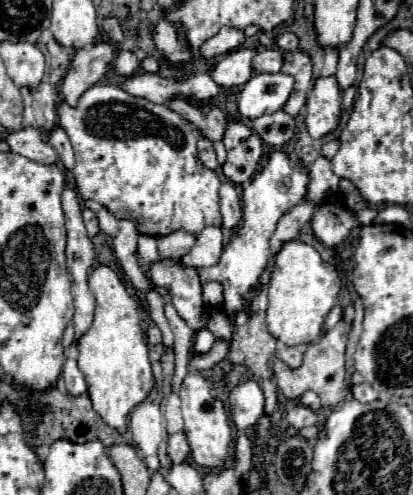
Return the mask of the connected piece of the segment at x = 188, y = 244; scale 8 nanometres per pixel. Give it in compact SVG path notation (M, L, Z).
M175 231L167 237L159 237L159 255L161 259L167 259L167 257L173 257L173 259L179 259L183 257L195 243L195 235L187 233L187 231Z

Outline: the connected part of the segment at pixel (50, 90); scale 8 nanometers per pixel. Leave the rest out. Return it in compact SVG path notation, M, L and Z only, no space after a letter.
M41 83L35 93L29 89L21 91L23 95L23 127L35 127L39 131L53 131L57 123L57 105L59 95L49 83Z

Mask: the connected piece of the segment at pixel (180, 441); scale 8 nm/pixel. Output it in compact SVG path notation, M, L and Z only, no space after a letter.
M185 433L169 435L167 457L169 457L171 463L183 463L183 461L187 461L187 457L189 457L189 443L185 439Z

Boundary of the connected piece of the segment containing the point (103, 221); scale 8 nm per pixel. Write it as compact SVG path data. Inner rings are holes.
M105 207L101 211L97 211L97 219L99 219L99 229L109 235L109 237L115 237L117 231L119 231L119 221L115 219L115 215L111 215L111 211L107 211Z

